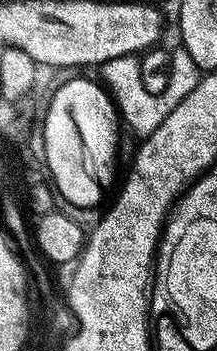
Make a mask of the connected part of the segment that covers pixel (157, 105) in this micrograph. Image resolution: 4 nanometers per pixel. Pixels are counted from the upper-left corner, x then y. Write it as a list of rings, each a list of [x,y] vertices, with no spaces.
[[[181,46],[171,52],[169,86],[165,86],[165,90],[161,94],[149,94],[149,90],[145,90],[145,86],[141,86],[138,55],[117,56],[108,60],[106,64],[102,65],[101,72],[103,72],[102,83],[113,101],[122,123],[126,127],[128,124],[139,135],[139,138],[151,136],[153,130],[157,130],[157,126],[161,126],[161,122],[165,122],[165,118],[169,118],[169,114],[173,114],[177,102],[181,102],[181,98],[193,94],[193,86],[197,86],[201,79],[197,62],[193,62],[193,58],[189,58],[189,50],[185,50]]]

